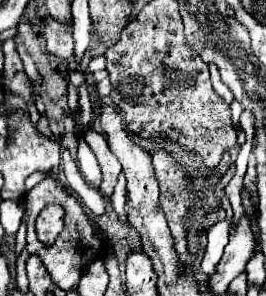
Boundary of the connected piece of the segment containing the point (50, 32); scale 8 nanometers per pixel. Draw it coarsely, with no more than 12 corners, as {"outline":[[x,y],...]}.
{"outline":[[45,18],[47,50],[73,56],[73,26]]}

